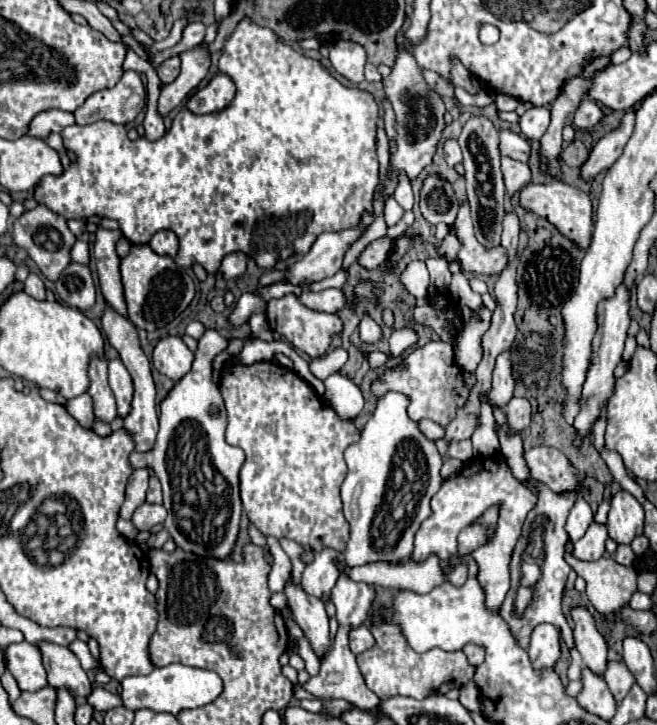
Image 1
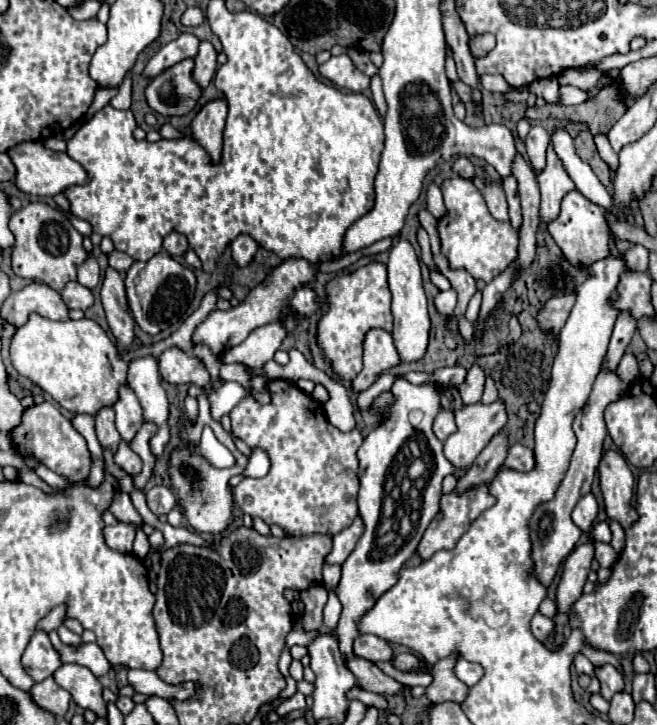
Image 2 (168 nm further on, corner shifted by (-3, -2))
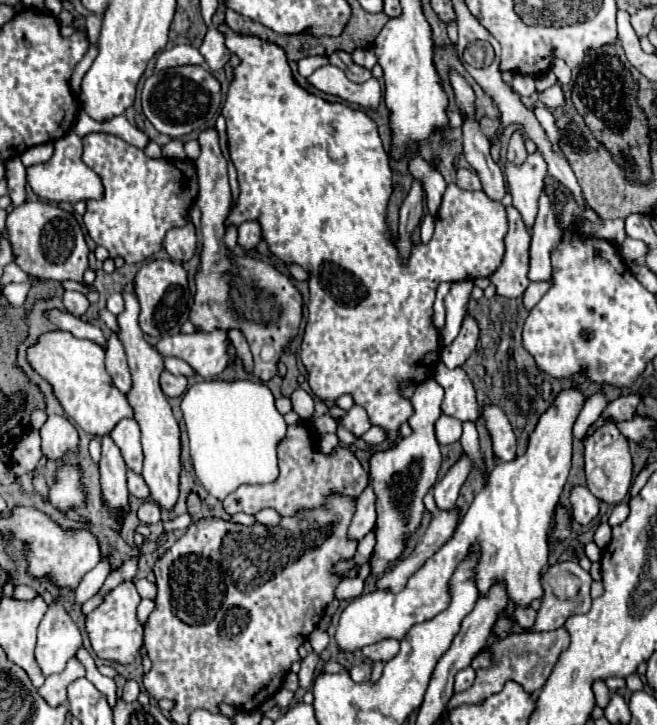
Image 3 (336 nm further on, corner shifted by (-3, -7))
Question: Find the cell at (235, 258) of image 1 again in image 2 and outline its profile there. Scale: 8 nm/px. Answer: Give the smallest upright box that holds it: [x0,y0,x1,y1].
[232,235,258,267]

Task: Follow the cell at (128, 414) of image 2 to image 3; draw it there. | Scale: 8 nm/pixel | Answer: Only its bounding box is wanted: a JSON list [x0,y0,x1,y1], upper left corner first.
[110,418,142,474]

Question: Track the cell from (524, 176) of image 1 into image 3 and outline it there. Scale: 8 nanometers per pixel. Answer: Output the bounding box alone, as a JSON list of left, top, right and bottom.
[490,206,530,298]

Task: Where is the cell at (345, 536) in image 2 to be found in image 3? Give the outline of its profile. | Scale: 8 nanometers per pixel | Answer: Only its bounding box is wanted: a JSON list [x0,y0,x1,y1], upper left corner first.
[348,486,376,542]

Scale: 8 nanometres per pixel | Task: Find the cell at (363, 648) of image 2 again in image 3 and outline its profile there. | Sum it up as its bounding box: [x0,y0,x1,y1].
[362,640,398,662]

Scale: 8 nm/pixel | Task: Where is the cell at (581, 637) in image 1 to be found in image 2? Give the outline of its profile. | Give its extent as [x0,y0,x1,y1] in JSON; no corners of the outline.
[596,665,624,701]

